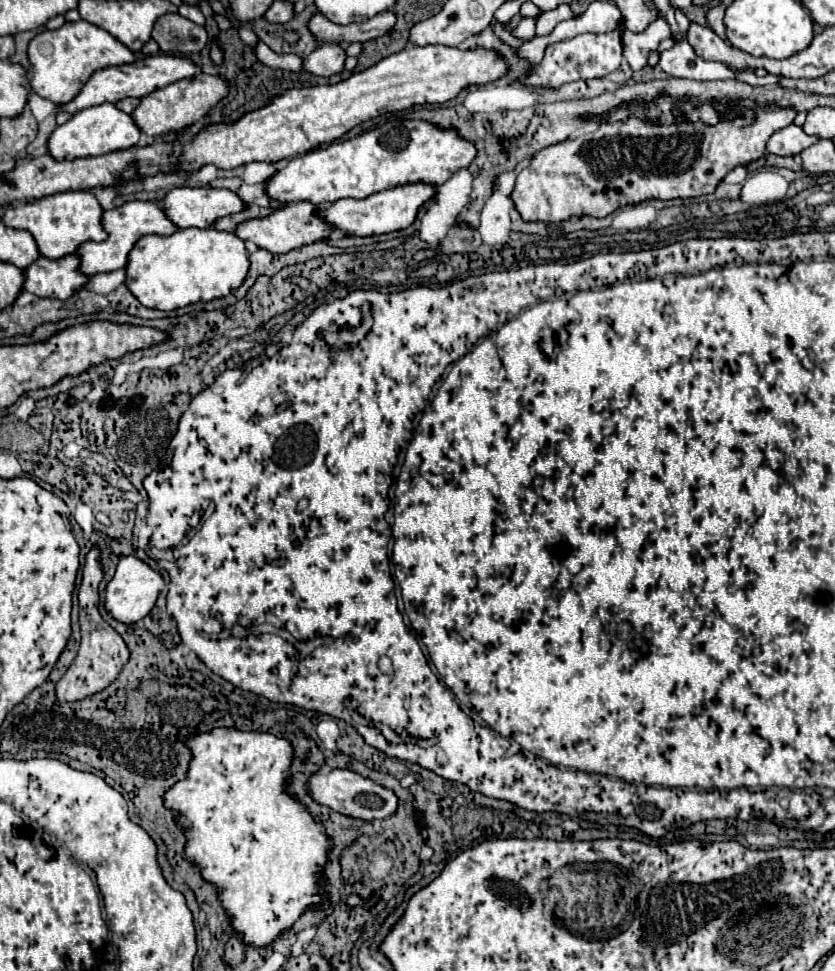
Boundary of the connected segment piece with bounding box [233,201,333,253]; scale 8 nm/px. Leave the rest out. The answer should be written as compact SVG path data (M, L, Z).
M299 201L299 203L289 203L285 207L279 207L277 211L273 211L267 217L259 217L259 219L249 219L245 223L239 223L235 227L233 233L237 233L239 239L243 241L251 241L261 249L267 249L271 253L287 253L291 249L321 241L325 237L329 237L329 233L333 231L331 225L325 225L325 221L321 221L317 215L317 207L313 203L307 201Z

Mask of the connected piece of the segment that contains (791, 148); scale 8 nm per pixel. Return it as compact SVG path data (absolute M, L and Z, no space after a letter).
M787 125L787 127L783 127L783 129L779 129L771 135L771 139L767 141L767 153L797 155L797 153L801 153L803 149L811 147L817 141L819 141L819 137L807 135L801 127Z

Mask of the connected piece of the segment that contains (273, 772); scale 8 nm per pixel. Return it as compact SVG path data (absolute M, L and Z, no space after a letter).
M213 727L209 733L193 733L191 737L185 739L185 745L191 751L191 763L189 763L187 775L183 781L177 781L173 787L169 787L163 793L163 805L167 809L175 811L175 815L177 815L175 823L185 833L185 857L187 857L187 861L201 871L201 877L207 883L211 883L215 889L219 889L217 897L219 897L225 913L231 917L233 931L241 937L241 941L245 945L267 947L275 939L279 939L283 931L291 929L295 919L301 917L307 909L323 911L329 907L329 895L323 891L323 885L325 885L325 863L327 863L327 855L333 847L333 839L327 835L325 825L319 823L307 811L307 807L301 801L297 801L293 795L289 795L285 791L285 787L291 781L291 765L293 765L293 745L287 739L275 737L271 733L261 733L261 731L239 731L235 727Z

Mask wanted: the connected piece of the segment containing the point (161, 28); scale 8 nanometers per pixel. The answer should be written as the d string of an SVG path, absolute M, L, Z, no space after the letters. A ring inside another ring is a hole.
M179 13L159 17L151 37L157 41L163 53L199 53L207 43L205 29Z

